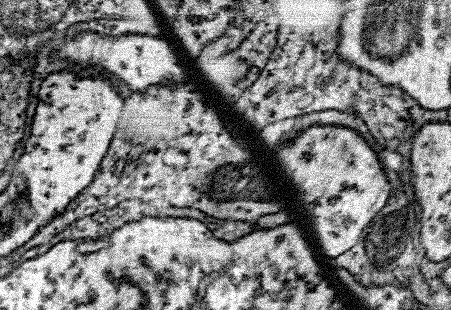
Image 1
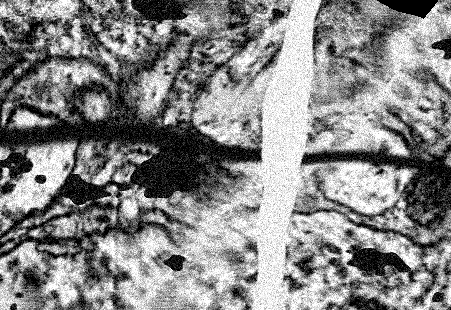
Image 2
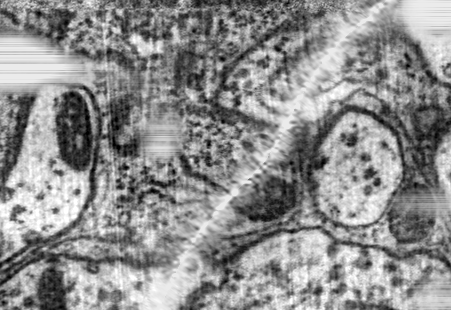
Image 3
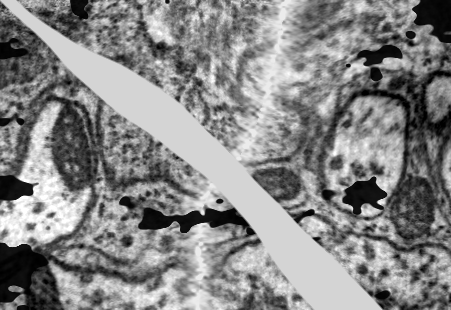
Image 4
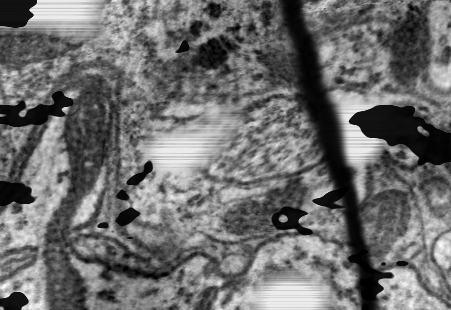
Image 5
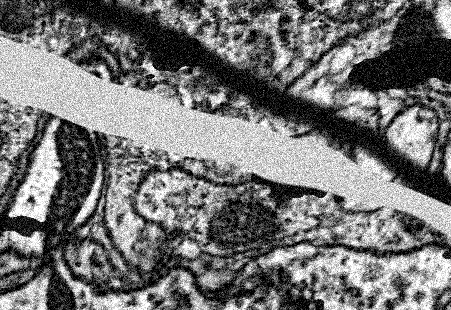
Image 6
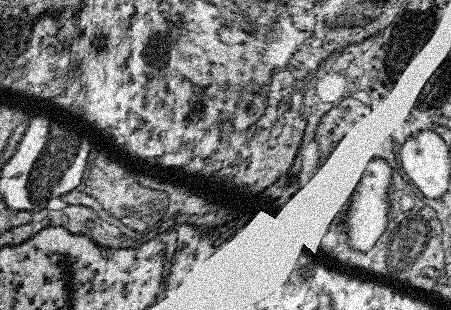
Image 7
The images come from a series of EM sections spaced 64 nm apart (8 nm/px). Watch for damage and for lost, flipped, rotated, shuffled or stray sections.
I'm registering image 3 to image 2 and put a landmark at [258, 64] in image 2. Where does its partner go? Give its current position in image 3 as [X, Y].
[278, 52]

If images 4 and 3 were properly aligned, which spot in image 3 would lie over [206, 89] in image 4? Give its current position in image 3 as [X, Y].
[190, 101]

